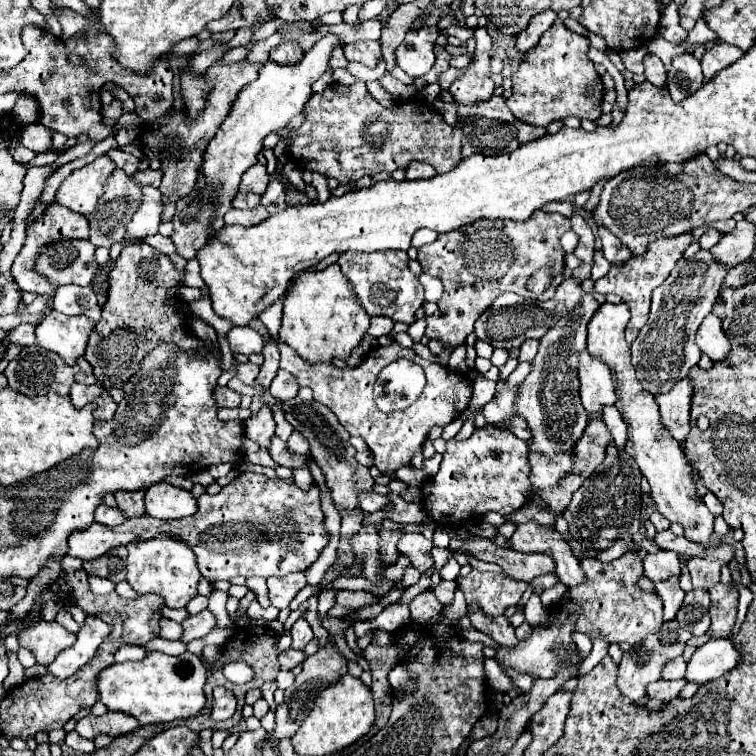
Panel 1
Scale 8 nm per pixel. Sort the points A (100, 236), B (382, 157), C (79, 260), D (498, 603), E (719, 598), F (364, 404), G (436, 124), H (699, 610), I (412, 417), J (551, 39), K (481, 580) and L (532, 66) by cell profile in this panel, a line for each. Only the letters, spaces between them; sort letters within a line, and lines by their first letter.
A
B G
C
D K
E
F I
H
J L

